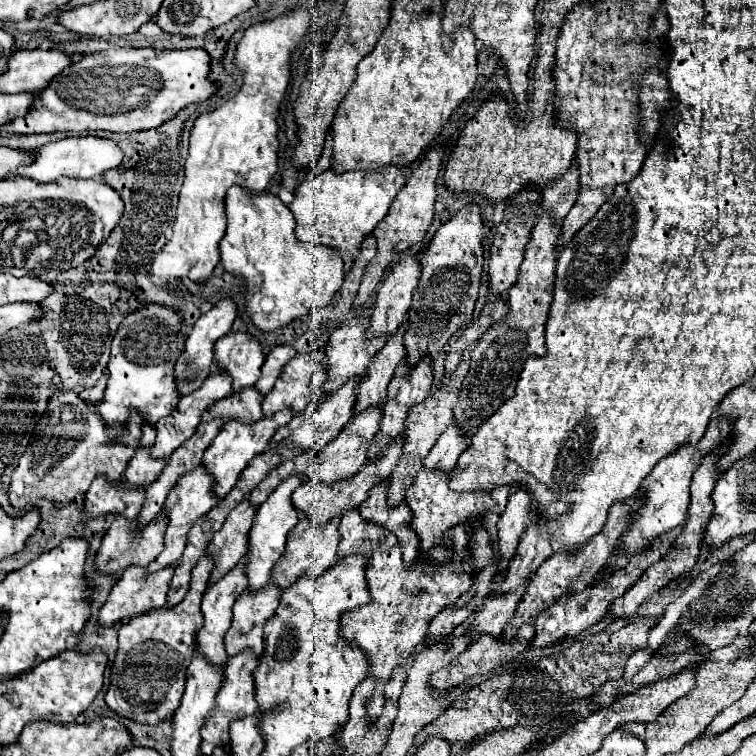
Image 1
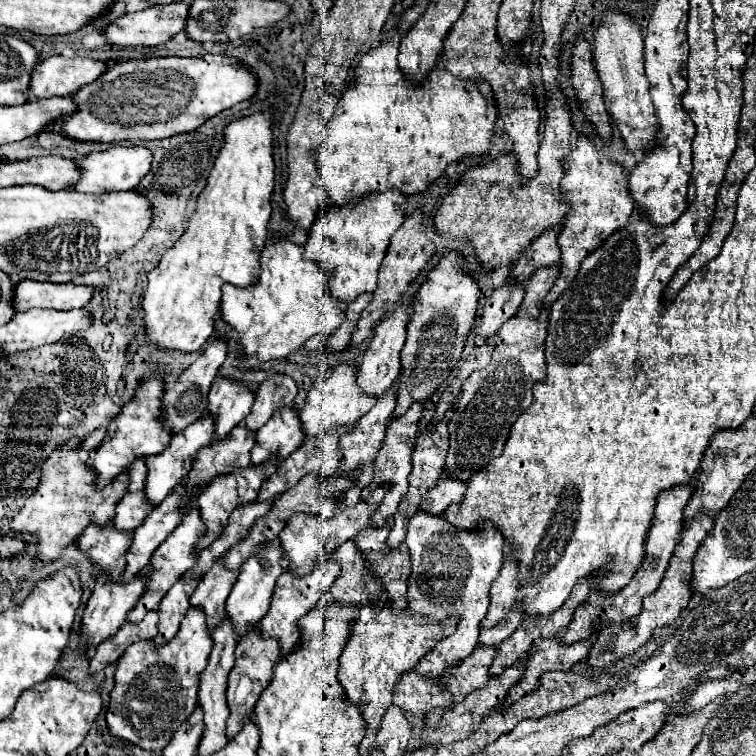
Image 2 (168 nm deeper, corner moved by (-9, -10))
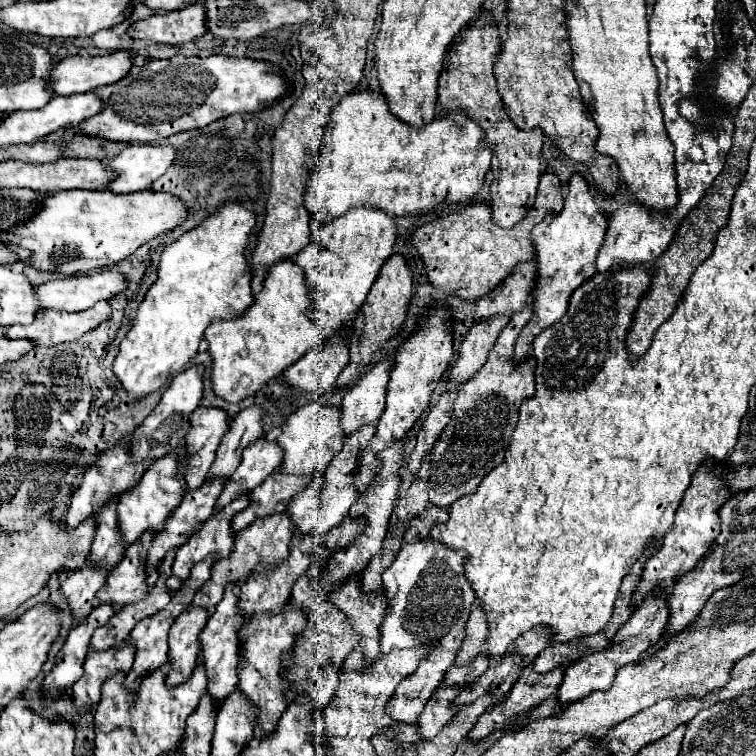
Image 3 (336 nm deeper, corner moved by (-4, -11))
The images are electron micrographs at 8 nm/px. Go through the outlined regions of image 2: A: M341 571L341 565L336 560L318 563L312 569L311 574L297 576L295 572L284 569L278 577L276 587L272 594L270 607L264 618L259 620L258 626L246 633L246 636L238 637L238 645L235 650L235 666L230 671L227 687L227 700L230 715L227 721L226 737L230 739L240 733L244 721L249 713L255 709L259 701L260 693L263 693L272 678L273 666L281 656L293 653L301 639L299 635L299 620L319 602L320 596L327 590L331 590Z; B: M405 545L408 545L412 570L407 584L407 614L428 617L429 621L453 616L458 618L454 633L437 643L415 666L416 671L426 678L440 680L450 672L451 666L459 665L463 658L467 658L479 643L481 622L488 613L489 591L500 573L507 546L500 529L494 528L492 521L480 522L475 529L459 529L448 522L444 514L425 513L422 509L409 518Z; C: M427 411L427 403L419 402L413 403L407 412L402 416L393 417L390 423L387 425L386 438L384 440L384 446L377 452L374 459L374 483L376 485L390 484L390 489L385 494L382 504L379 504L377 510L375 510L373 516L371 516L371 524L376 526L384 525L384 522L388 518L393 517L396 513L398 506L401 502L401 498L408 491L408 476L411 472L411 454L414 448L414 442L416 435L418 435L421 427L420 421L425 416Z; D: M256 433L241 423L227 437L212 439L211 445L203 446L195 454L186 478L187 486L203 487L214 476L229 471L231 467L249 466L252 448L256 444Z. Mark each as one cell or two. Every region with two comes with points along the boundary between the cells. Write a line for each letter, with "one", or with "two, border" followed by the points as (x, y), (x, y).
A: two, border (258, 626), (263, 636), (270, 636), (277, 643), (277, 649), (282, 655)
B: one
C: one
D: one

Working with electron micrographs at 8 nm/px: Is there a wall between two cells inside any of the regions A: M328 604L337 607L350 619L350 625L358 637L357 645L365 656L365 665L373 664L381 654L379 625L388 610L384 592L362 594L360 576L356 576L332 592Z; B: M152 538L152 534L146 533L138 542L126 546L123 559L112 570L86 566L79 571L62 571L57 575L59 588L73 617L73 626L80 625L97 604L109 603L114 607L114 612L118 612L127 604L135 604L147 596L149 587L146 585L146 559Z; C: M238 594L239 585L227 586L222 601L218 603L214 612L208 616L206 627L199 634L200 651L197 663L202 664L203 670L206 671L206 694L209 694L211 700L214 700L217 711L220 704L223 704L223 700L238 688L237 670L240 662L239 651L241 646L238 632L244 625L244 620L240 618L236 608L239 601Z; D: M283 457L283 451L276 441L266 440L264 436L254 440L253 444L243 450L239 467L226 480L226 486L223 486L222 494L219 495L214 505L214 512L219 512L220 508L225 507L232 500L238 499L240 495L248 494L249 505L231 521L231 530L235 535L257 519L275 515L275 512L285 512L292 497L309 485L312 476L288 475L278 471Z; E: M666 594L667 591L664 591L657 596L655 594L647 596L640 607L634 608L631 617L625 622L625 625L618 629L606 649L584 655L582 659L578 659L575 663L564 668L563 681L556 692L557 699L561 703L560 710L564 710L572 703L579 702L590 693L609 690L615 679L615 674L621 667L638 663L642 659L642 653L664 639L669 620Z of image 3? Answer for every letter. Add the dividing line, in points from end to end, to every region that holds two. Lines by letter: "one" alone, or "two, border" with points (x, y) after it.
A: one
B: two, border (110, 570), (106, 575), (105, 581), (94, 594), (95, 600), (98, 603)
C: one
D: two, border (277, 470), (269, 474), (261, 484), (258, 484), (248, 494)
E: one

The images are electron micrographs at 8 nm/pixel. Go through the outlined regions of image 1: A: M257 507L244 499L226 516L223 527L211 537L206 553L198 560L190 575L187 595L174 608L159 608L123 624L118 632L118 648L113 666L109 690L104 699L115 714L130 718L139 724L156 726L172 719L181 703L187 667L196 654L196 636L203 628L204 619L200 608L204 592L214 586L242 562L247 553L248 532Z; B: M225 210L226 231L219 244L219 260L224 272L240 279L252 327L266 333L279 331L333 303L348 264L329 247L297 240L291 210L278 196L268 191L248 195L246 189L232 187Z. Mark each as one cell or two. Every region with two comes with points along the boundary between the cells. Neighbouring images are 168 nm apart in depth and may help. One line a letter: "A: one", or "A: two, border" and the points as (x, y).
A: two, border (204, 554), (212, 563), (210, 574), (206, 581), (208, 586)
B: one

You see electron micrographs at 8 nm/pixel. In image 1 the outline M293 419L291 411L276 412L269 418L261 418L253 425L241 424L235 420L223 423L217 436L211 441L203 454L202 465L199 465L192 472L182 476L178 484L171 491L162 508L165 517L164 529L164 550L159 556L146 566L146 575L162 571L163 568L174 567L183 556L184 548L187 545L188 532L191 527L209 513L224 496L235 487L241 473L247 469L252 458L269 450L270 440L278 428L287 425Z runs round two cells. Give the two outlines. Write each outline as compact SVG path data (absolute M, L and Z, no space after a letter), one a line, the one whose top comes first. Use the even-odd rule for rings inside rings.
M282 411L276 412L274 416L269 418L261 418L253 425L241 424L235 420L223 423L219 433L211 441L211 445L207 447L202 459L202 466L214 478L214 493L216 493L218 501L223 500L224 496L235 487L235 483L238 482L241 473L247 469L251 459L269 450L270 440L275 435L275 431L287 425L292 419L291 411Z
M199 465L192 472L187 472L187 475L178 480L178 484L168 495L164 508L162 508L165 517L164 550L159 553L159 556L151 564L146 566L146 575L162 571L163 568L173 568L175 564L178 564L178 560L183 556L184 548L187 545L188 532L191 527L219 503L214 488L214 478L211 477L210 473L207 473L206 468L202 465Z

